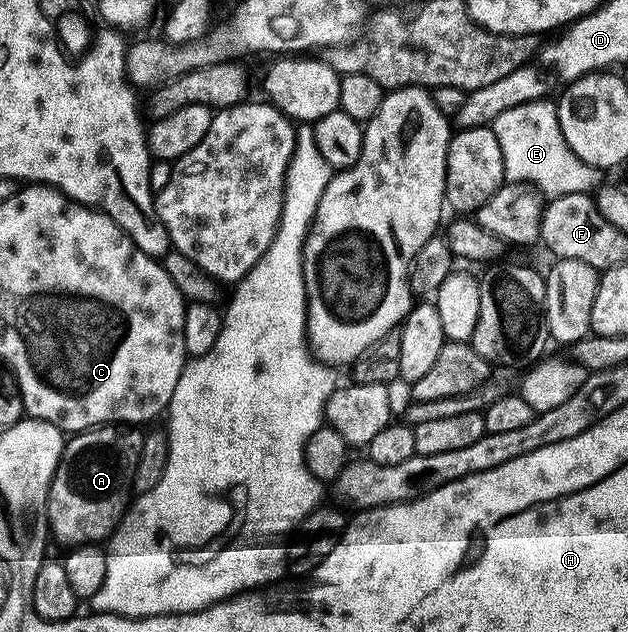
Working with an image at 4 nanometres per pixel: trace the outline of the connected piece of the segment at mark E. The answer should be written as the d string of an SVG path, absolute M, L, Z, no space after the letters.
M553 100L529 101L527 105L512 107L495 119L492 128L496 139L500 143L502 162L504 163L504 177L507 182L532 185L539 193L550 199L572 195L573 193L593 194L603 184L603 170L584 163L584 159L580 159L576 155L576 151L572 151L572 147L568 147L568 143L560 131L558 107Z

